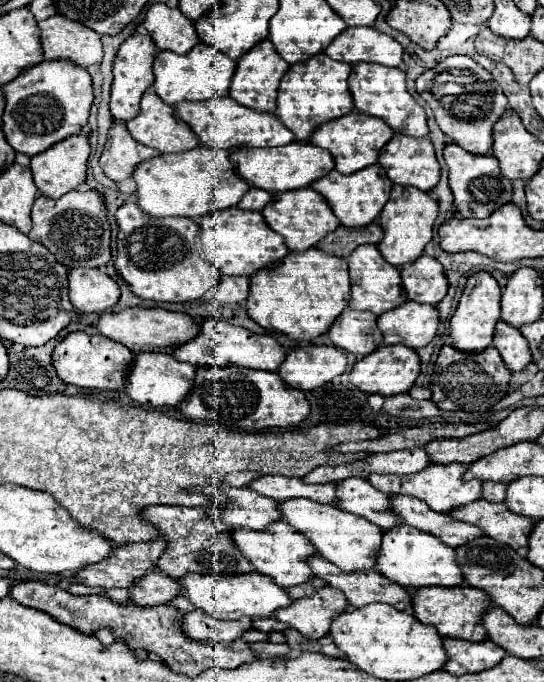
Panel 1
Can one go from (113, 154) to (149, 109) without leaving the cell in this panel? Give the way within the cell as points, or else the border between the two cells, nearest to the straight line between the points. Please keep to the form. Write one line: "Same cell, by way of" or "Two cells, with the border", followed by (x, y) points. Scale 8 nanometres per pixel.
Two cells, with the border (125, 124), (134, 140), (161, 153)

